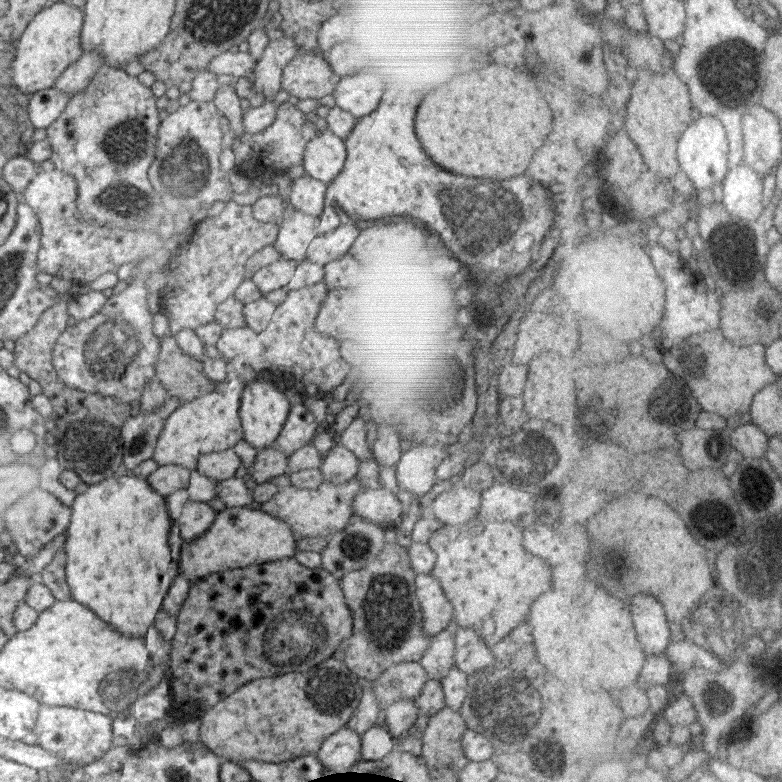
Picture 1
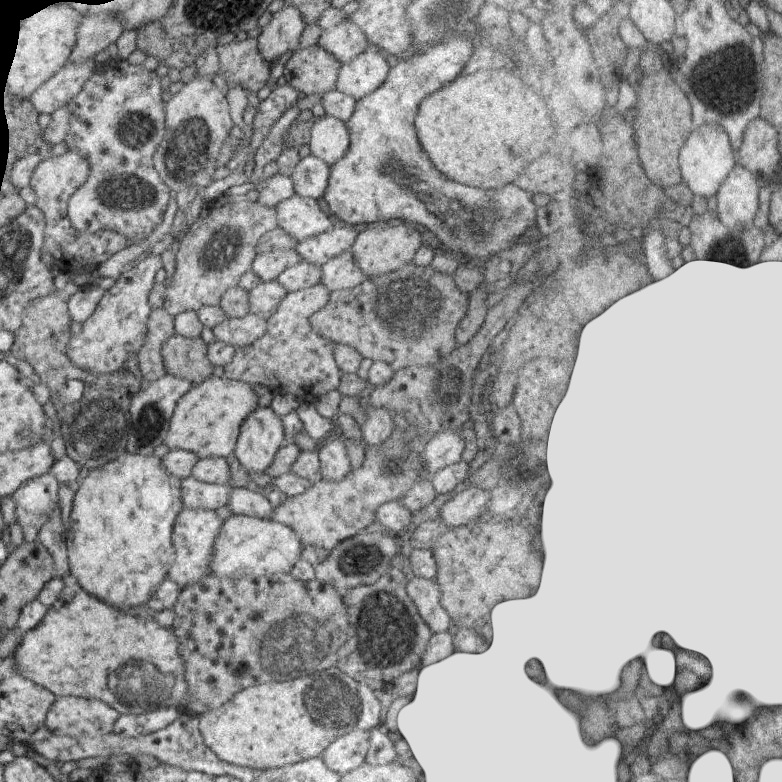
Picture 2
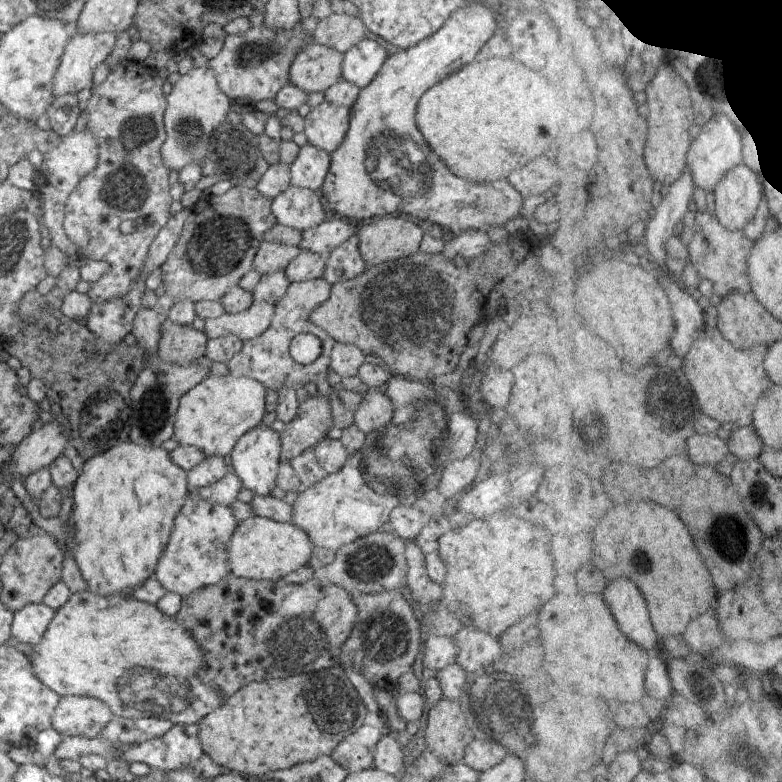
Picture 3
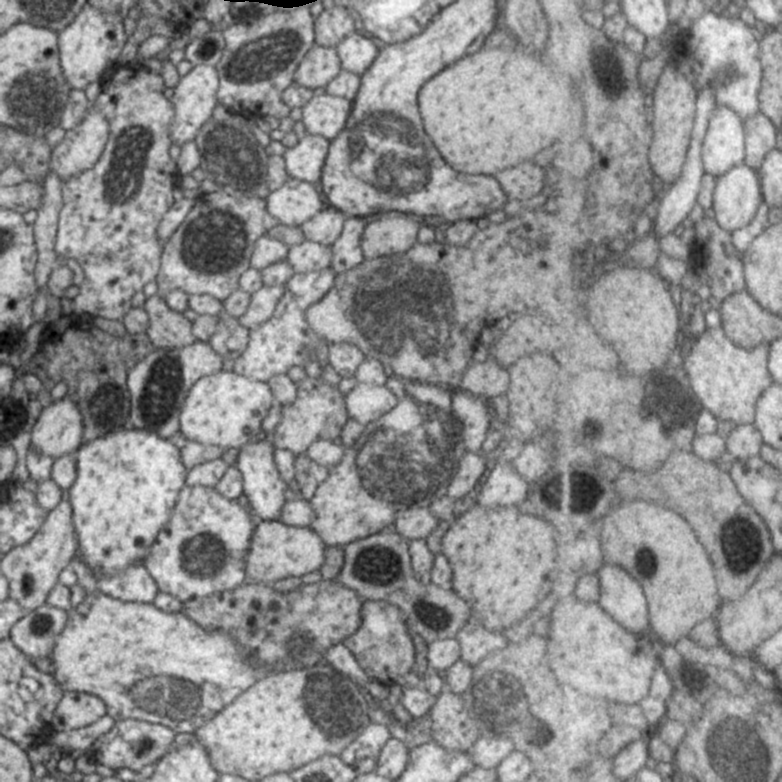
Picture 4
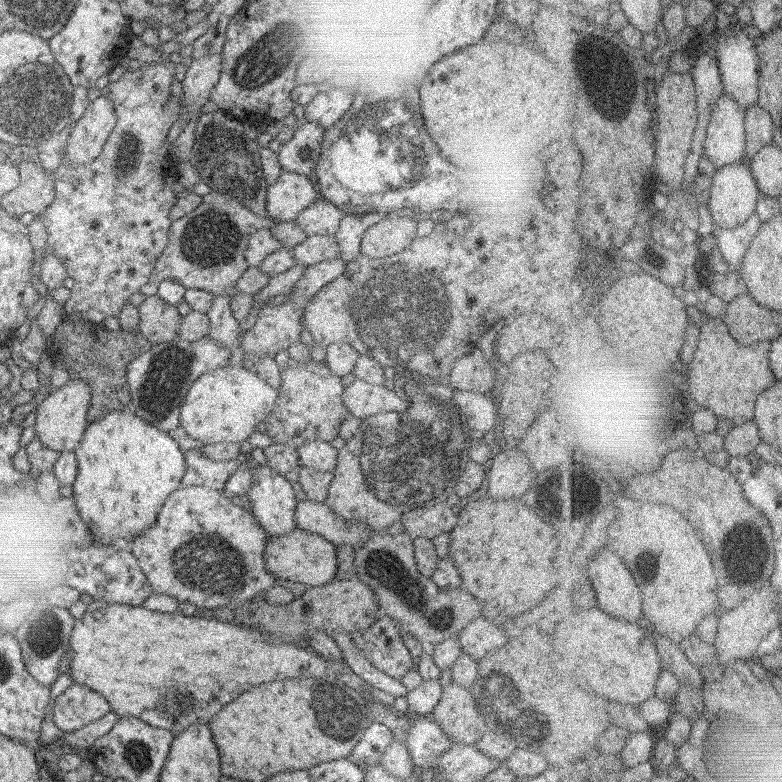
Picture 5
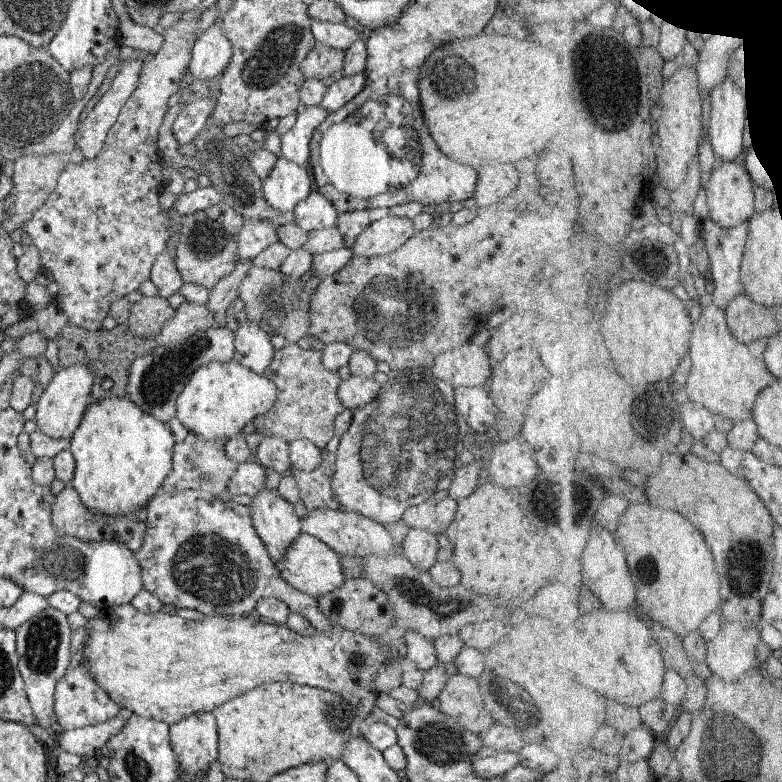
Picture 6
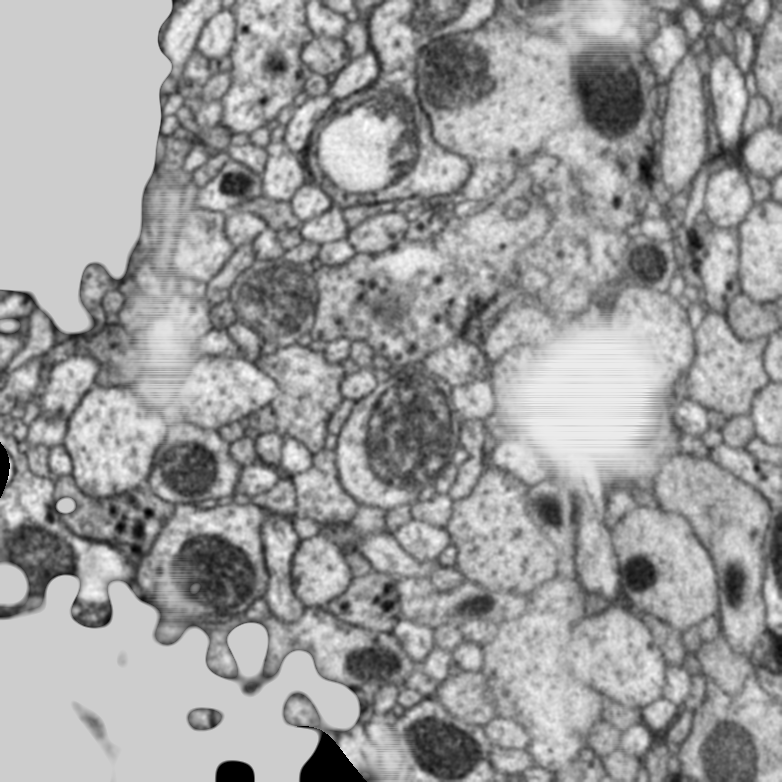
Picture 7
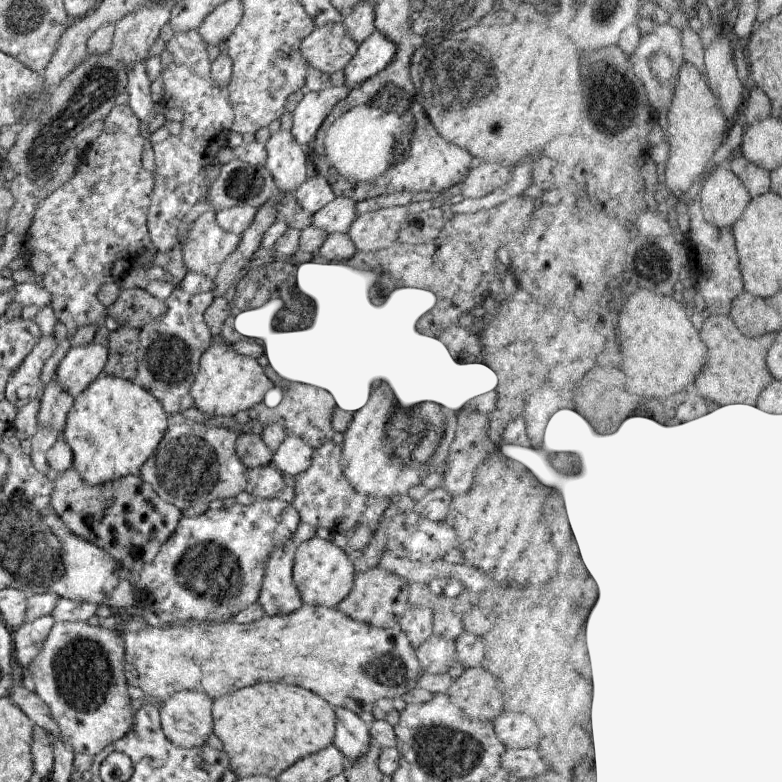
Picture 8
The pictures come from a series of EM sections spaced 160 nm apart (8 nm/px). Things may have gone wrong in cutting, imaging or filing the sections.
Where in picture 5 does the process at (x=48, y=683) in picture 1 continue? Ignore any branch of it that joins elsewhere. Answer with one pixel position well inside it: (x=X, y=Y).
(x=172, y=671)

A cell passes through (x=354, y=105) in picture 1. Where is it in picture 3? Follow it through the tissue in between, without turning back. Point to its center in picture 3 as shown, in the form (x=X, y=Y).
(x=362, y=63)

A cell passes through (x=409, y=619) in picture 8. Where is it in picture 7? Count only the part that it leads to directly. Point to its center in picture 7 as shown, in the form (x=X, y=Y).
(x=418, y=639)

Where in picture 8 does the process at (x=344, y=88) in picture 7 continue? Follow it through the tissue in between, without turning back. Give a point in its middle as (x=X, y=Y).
(x=373, y=55)

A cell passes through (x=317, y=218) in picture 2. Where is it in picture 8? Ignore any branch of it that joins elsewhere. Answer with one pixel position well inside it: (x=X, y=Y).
(x=286, y=161)

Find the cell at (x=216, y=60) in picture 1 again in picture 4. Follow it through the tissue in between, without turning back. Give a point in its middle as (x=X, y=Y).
(x=260, y=60)

